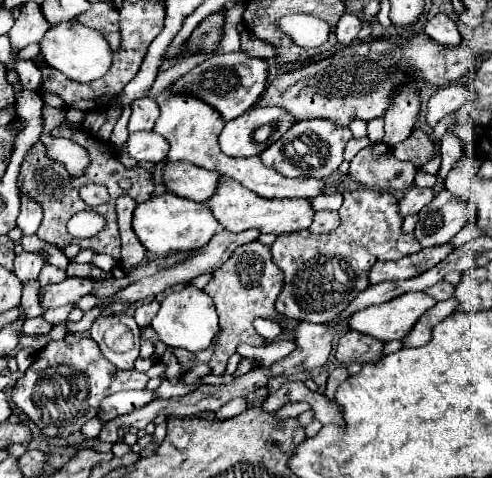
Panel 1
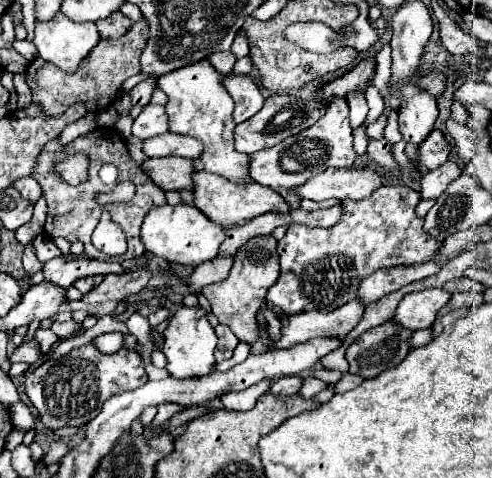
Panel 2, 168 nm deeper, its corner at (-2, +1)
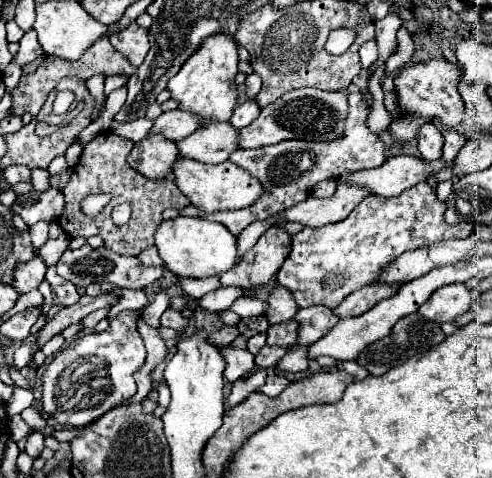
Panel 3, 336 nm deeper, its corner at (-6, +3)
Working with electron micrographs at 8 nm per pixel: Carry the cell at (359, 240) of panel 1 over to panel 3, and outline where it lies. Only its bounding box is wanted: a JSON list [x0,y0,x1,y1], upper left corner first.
[277,182,473,310]

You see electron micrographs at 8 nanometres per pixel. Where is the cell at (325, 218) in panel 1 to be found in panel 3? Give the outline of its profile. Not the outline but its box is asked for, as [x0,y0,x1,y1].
[271,184,369,228]

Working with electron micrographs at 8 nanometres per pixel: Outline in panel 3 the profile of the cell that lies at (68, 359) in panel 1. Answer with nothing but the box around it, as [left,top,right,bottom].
[41,312,145,424]

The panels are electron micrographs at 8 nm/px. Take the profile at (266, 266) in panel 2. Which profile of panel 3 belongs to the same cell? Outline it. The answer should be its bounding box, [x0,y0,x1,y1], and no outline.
[219,226,291,292]

